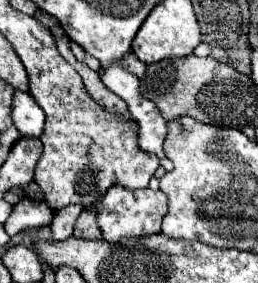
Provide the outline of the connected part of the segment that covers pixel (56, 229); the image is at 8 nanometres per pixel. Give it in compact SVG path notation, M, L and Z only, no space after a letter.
M70 204L70 206L56 210L54 220L50 224L52 240L68 240L72 236L72 230L74 230L74 224L76 224L76 218L80 216L80 212L82 212L82 208L78 204Z

